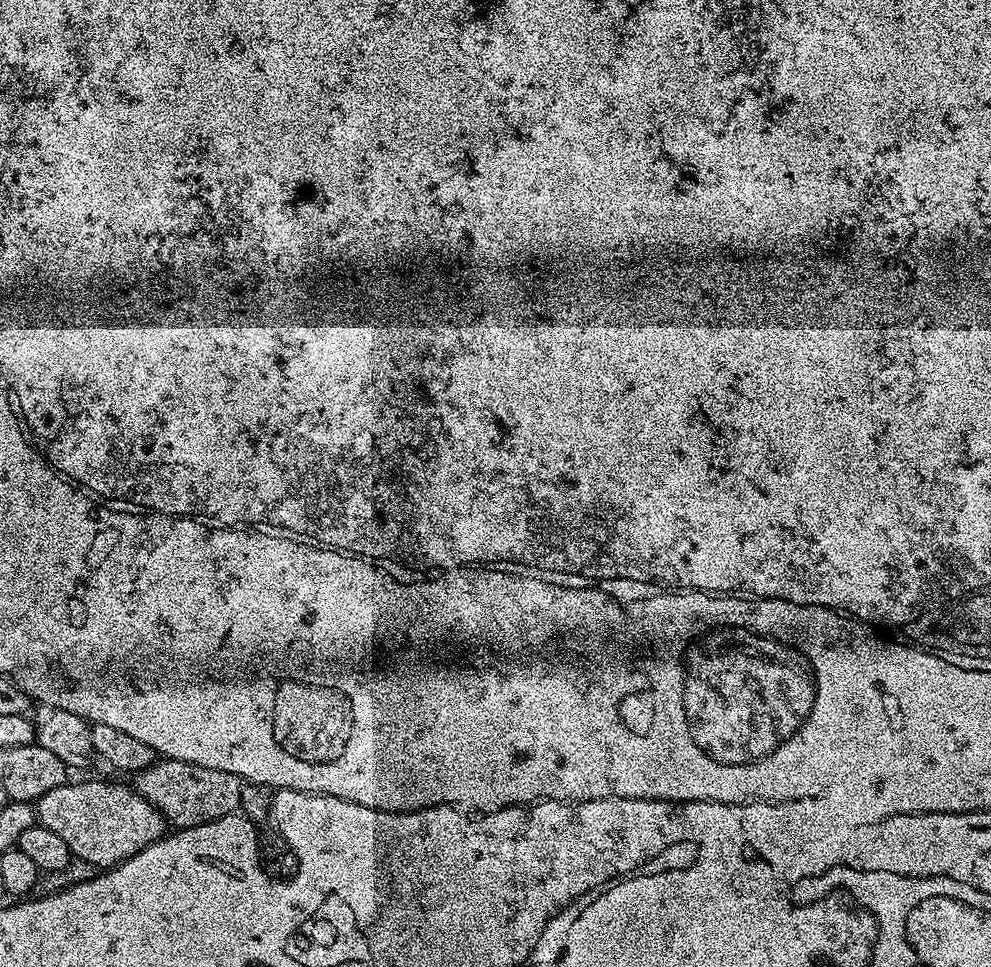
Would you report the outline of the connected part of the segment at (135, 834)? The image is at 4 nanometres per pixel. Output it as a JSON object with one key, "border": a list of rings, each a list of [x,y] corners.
{"border":[[[84,780],[81,784],[69,782],[50,790],[50,794],[42,794],[40,800],[35,801],[36,819],[46,830],[54,830],[62,842],[66,842],[73,857],[78,861],[85,860],[93,864],[96,870],[107,870],[116,867],[124,860],[129,860],[155,840],[159,840],[166,832],[166,821],[163,814],[146,798],[138,795],[135,787],[124,784],[111,784],[108,780]]]}

